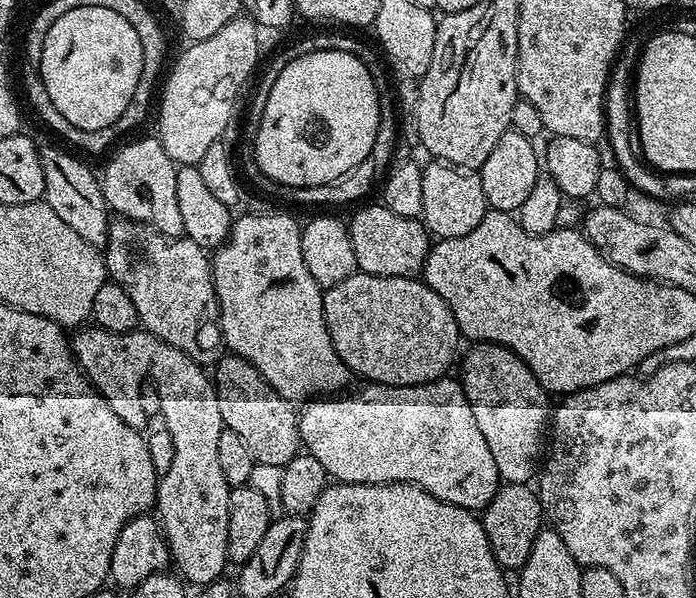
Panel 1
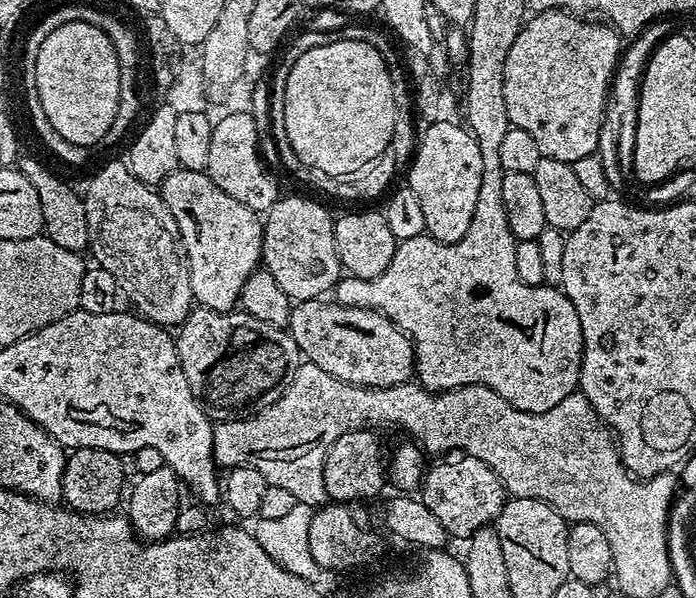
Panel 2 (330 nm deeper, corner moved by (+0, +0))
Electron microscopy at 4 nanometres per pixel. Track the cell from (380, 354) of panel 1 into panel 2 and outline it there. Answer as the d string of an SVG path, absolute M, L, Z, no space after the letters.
M328 298L301 300L292 305L292 313L288 319L287 331L292 333L294 342L300 347L301 357L307 363L322 366L322 370L326 370L326 374L338 378L344 384L357 384L363 388L389 388L390 386L409 383L413 379L416 367L416 354L412 350L411 340L408 339L408 335L398 325L393 323L392 320L387 320L383 312L376 312L373 308L355 308L354 306L346 306L345 304L337 304Z

